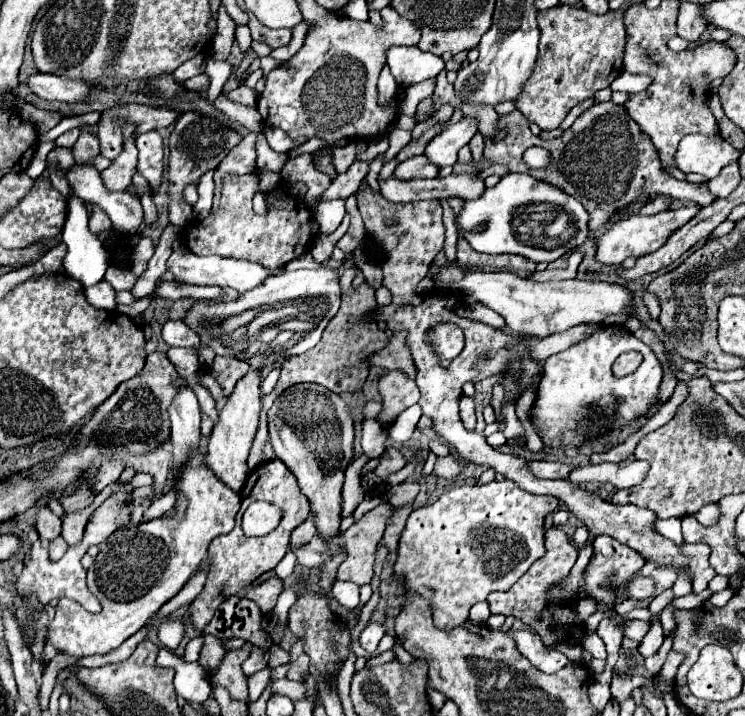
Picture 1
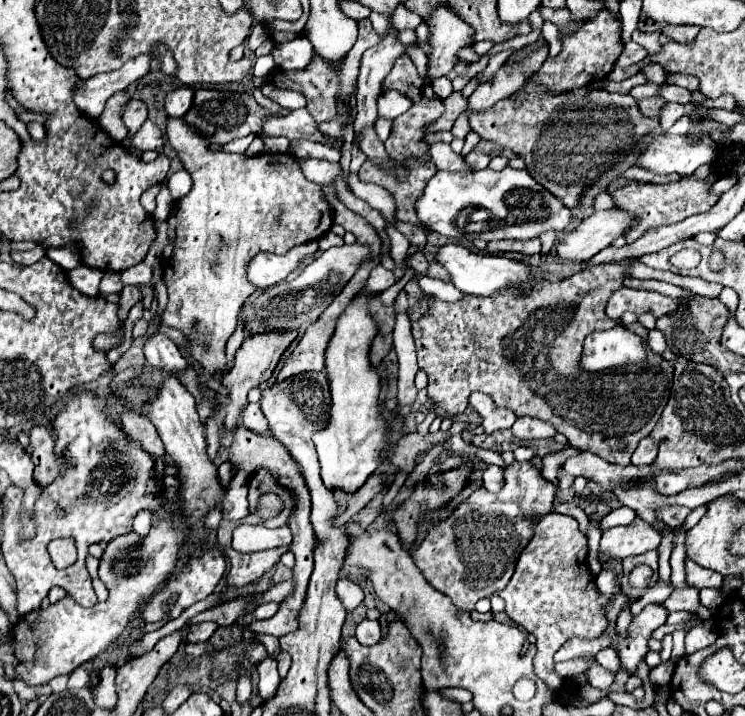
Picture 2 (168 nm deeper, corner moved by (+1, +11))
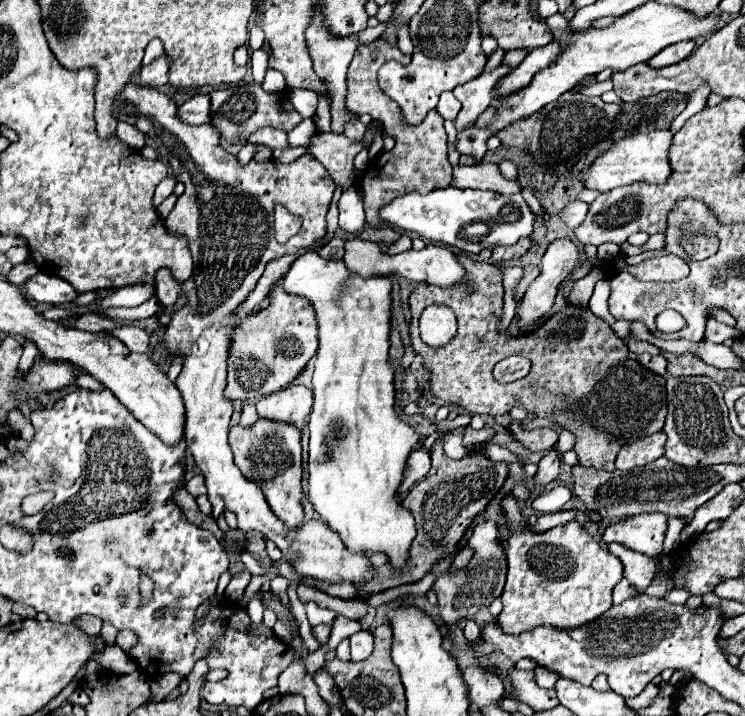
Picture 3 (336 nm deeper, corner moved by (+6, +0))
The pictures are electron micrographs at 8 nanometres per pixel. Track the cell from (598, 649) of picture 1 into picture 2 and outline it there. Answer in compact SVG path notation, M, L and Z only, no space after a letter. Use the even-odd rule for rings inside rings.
M602 649L602 651L598 651L596 661L604 669L608 669L608 671L614 671L614 673L618 671L618 657L616 657L616 651L614 649Z

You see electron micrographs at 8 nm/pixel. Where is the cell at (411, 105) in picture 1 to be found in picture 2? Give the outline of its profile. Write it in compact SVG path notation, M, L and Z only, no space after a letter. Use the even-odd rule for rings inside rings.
M390 89L390 91L384 91L380 95L380 99L378 99L378 113L380 113L380 117L396 119L404 111L408 111L410 105L412 105L412 101L404 93L400 93L396 89Z

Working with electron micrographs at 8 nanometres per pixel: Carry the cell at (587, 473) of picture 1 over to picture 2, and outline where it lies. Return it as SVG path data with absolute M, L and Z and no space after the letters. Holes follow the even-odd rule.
M644 437L640 443L638 443L638 449L633 454L634 465L650 465L654 459L656 459L656 453L658 453L658 445L654 445L654 441L650 437Z

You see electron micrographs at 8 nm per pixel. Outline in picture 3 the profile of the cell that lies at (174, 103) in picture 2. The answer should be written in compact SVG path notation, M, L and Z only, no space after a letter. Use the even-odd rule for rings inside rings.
M197 94L179 106L179 118L187 124L209 124L209 96Z

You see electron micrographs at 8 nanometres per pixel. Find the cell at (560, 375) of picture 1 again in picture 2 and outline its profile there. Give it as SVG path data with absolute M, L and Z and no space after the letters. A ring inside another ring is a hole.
M616 325L614 329L594 331L586 337L580 369L600 371L642 361L646 361L644 339L626 327Z

